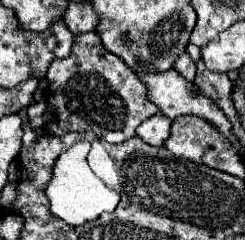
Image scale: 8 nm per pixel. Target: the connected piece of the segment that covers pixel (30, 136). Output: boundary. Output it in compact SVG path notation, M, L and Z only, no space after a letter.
M20 112L19 114L23 122L22 127L25 133L22 137L23 145L30 146L31 144L33 144L33 142L37 141L37 136L35 132L33 131L33 129L30 127L30 123L27 122L26 112L23 112L23 114L22 112Z

